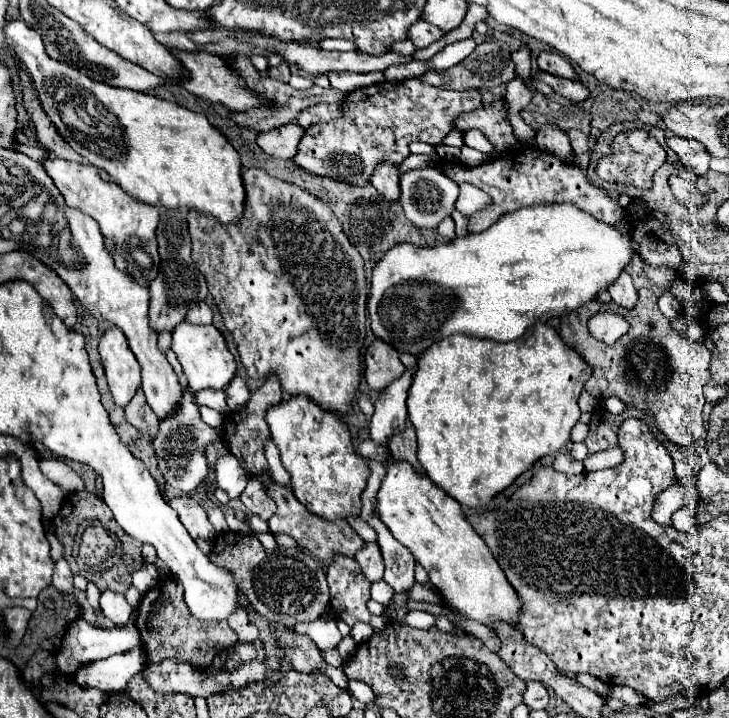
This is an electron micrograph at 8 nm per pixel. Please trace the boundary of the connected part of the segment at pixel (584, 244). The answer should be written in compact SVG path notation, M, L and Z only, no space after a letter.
M547 204L547 206L527 206L527 208L519 208L517 212L509 212L503 218L499 218L491 228L487 228L485 232L479 234L467 234L463 238L455 238L447 244L439 244L439 246L415 246L409 242L401 242L399 246L387 250L387 254L383 254L383 258L375 264L373 268L373 278L371 278L371 294L367 300L367 310L369 310L369 318L371 318L371 328L375 332L375 336L379 340L389 342L391 346L395 346L399 352L413 352L415 356L419 356L425 348L429 348L433 342L439 342L451 334L465 334L465 336L473 336L473 338L493 338L499 342L511 342L523 336L523 332L535 324L535 322L547 322L555 316L561 316L563 312L571 312L579 306L583 306L587 300L595 298L599 290L607 288L617 276L619 272L627 266L627 262L631 260L635 252L635 244L629 236L621 234L619 230L615 230L609 224L599 222L597 218L585 214L583 210L579 210L573 204Z

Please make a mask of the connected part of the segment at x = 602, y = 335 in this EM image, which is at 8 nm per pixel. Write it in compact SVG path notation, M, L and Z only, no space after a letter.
M609 310L607 312L597 312L595 316L589 318L591 336L595 336L597 340L601 340L605 344L617 342L627 330L629 330L627 318L617 314L617 312L609 312Z

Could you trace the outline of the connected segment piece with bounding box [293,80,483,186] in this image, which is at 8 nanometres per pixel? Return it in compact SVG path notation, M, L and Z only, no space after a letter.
M383 82L365 90L347 94L343 106L343 118L333 122L311 124L295 154L295 164L311 174L329 176L333 180L365 186L373 168L381 160L401 164L411 152L409 142L419 140L427 144L441 144L443 136L453 130L453 118L461 112L471 112L483 106L477 90L443 90L421 82Z

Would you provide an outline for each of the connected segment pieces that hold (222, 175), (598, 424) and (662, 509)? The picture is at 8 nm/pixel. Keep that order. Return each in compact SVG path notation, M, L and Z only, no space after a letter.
M11 20L5 24L5 42L17 52L17 56L25 64L29 76L35 82L41 106L51 118L51 122L57 126L59 134L89 164L105 170L113 178L113 182L117 182L127 194L149 206L179 206L213 216L225 224L239 224L247 198L241 176L241 158L231 146L231 142L225 138L225 134L215 128L205 114L187 110L175 102L161 100L151 94L133 92L127 88L113 88L109 84L95 82L63 62L51 60L45 54L41 36L21 20Z
M627 406L623 414L615 416L603 408L597 408L591 414L591 422L589 422L589 436L585 438L585 444L589 448L589 452L599 452L599 450L607 450L607 446L615 446L617 444L617 430L621 426L623 420L627 418L637 418L637 416L649 416L643 410L631 408Z
M677 482L677 484L669 486L667 490L663 490L655 500L653 520L661 526L669 526L673 512L679 510L685 502L685 492L687 492L687 488L681 482Z

